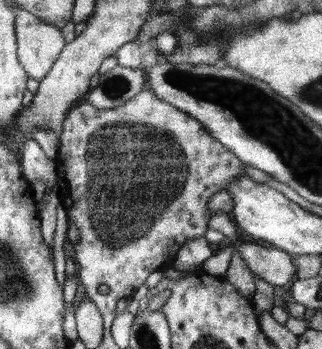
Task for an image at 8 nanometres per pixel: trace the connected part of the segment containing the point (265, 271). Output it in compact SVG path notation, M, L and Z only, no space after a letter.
M239 242L236 251L246 261L252 275L262 278L266 283L278 289L294 281L297 266L293 255L281 251L272 245L270 247L252 242Z

